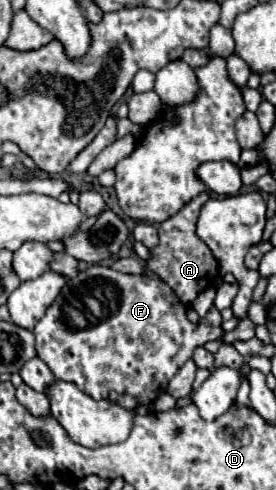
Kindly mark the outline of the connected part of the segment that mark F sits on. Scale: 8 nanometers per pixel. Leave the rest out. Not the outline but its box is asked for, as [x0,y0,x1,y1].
[34,266,222,408]

